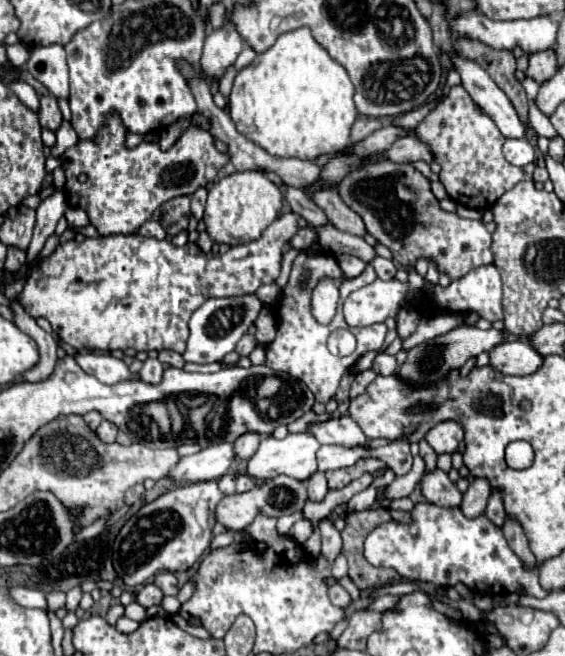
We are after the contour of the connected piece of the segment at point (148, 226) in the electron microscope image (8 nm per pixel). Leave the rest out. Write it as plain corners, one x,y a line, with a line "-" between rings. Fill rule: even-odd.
147,220
145,224
141,224
141,228
139,228
137,232
139,232
141,236
153,236
153,238
157,238
157,240
165,238
165,232
163,232
161,224
155,222
155,220

